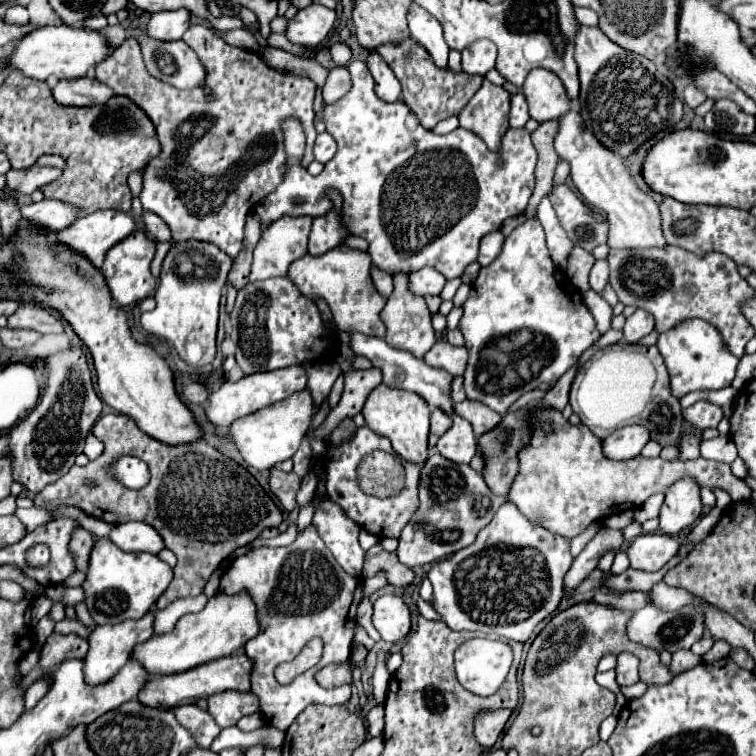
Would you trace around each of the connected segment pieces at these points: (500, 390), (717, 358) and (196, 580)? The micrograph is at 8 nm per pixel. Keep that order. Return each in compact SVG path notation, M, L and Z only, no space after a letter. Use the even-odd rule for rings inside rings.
M527 220L525 224L517 226L505 238L501 256L493 264L479 270L479 276L471 286L471 294L463 304L459 330L463 332L465 348L469 350L469 364L465 370L467 398L483 402L499 414L505 414L519 396L539 388L541 384L555 384L579 360L583 350L593 346L601 336L581 292L565 274L563 280L559 278L557 266L553 264L545 244L543 228L537 220ZM483 366L495 366L495 372L485 372Z
M687 320L679 326L675 326L673 330L659 334L657 338L657 348L667 364L669 370L671 393L677 399L681 399L685 394L703 390L703 388L725 388L731 386L731 382L735 380L737 374L737 364L739 358L729 354L723 348L723 340L721 334L715 326L707 324L705 320Z
M125 414L101 416L93 426L93 434L105 444L103 454L87 466L73 466L65 478L59 478L59 482L35 496L35 506L55 510L59 504L71 504L111 524L139 520L153 526L165 546L177 556L175 578L157 600L161 610L177 598L201 594L209 576L231 552L253 542L263 528L283 522L283 512L255 476L203 440L171 446L145 434ZM123 454L139 456L149 464L151 480L143 490L127 490L105 478L105 464Z

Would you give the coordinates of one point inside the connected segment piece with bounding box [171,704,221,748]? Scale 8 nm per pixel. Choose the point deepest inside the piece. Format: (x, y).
(203, 728)

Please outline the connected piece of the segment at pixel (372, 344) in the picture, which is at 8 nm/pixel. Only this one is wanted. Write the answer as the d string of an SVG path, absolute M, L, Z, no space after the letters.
M351 332L349 334L349 346L357 356L369 358L373 362L373 366L383 370L383 384L393 386L393 388L401 388L401 390L417 392L431 406L439 406L447 414L451 414L451 398L449 398L451 374L445 374L443 370L433 370L431 366L425 366L425 362L421 358L415 358L405 350L397 350L397 348L387 346L387 342L383 338L373 338L373 336L365 336L365 334L359 334L359 332Z

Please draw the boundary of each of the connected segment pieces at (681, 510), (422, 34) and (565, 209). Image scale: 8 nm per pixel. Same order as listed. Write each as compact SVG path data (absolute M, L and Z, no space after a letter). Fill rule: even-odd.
M691 478L675 482L665 492L665 502L659 514L659 530L667 536L679 534L685 528L691 528L701 514L699 484Z
M411 4L407 20L409 20L411 38L419 46L425 46L425 50L429 52L429 56L433 58L437 68L445 68L447 66L449 46L447 46L447 42L443 38L441 24L427 10L421 10L417 4Z
M563 184L551 190L549 200L557 212L561 228L567 232L573 244L581 244L587 252L591 252L597 244L605 242L605 218L587 208L575 190Z

